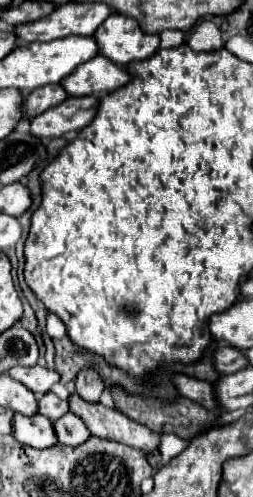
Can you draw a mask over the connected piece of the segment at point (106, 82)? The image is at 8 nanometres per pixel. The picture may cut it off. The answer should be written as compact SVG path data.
M103 56L79 64L71 76L61 80L61 86L69 96L101 96L101 92L113 92L123 84L127 84L127 72L123 72L123 66Z

